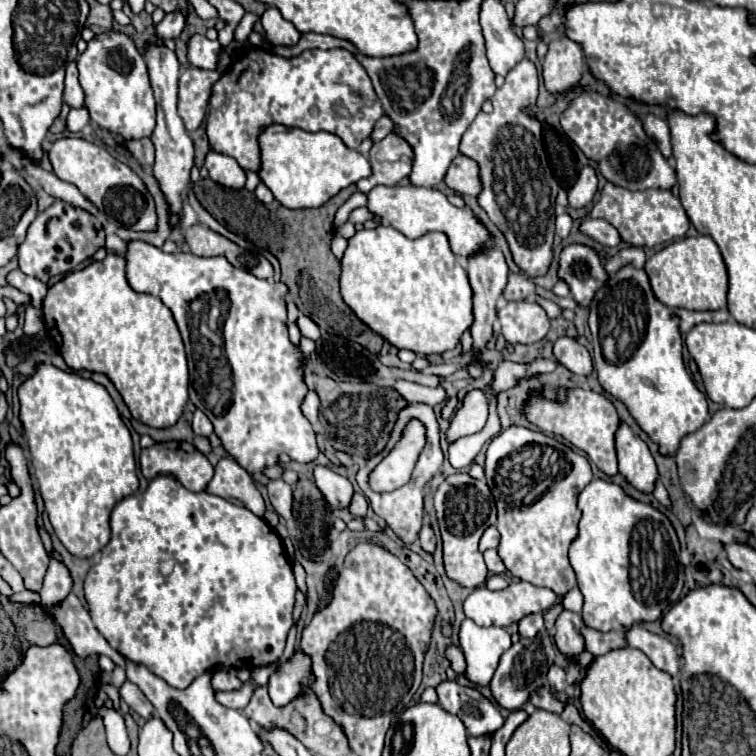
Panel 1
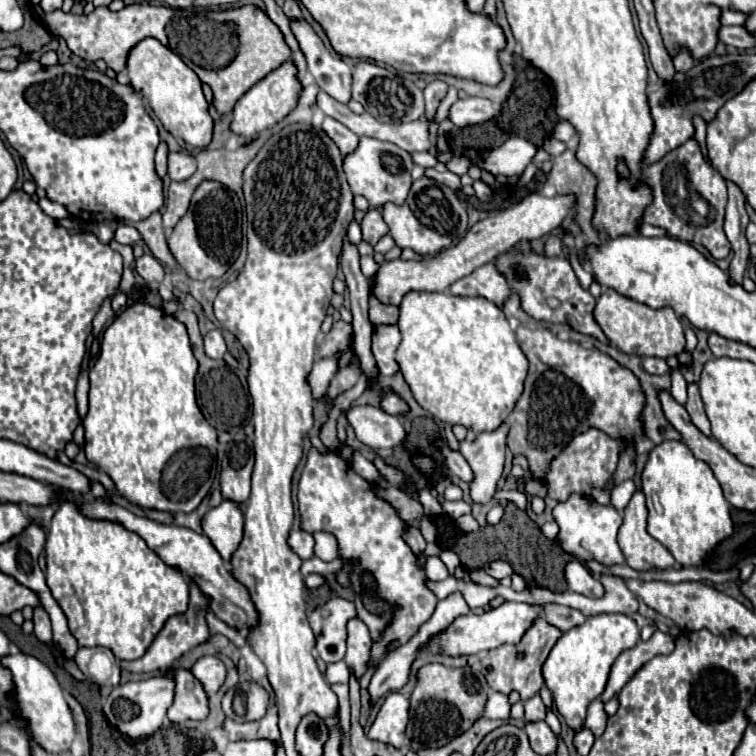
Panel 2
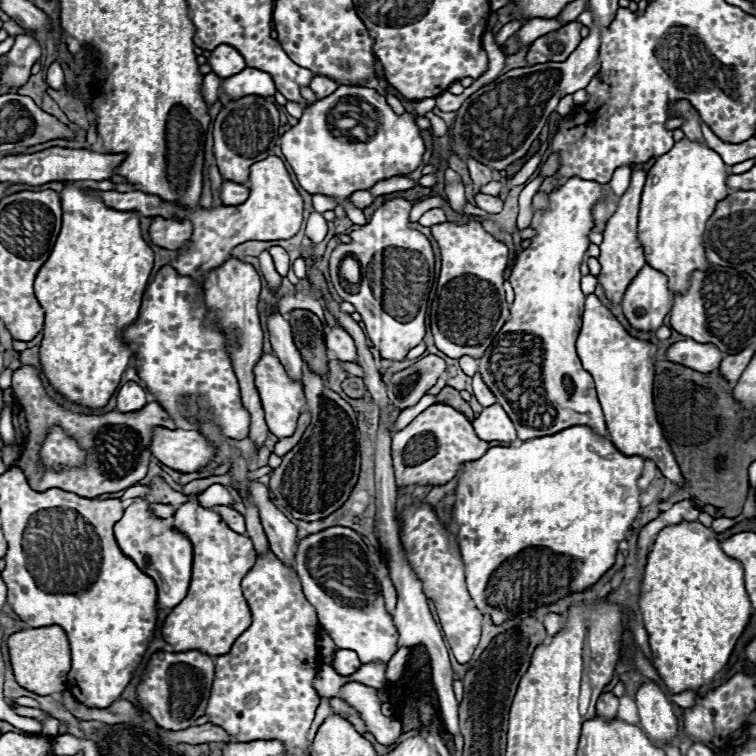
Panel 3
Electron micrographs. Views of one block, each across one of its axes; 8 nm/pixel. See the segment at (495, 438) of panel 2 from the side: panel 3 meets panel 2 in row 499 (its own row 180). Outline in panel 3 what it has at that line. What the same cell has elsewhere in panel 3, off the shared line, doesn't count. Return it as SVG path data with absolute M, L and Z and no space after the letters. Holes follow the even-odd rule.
M472 158L468 160L468 170L470 170L472 184L474 184L474 192L478 192L480 186L492 182L492 178L494 178L494 172L488 166L484 166L484 164L480 164L480 162L472 160Z

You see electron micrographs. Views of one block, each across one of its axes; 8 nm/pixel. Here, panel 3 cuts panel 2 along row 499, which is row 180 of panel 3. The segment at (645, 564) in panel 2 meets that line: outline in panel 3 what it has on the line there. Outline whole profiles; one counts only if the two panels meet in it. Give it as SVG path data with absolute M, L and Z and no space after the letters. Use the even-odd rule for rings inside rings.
M634 170L632 172L630 188L620 198L618 210L608 220L606 230L604 230L604 242L600 244L600 256L598 256L598 260L602 264L602 272L598 274L598 284L604 288L606 300L612 306L616 306L616 304L622 302L622 296L624 296L628 284L634 280L634 276L646 264L644 262L644 252L642 252L640 242L638 242L638 230L636 230L636 226L638 226L638 204L640 204L640 194L642 194L644 180L646 180L646 172L642 172L642 170Z

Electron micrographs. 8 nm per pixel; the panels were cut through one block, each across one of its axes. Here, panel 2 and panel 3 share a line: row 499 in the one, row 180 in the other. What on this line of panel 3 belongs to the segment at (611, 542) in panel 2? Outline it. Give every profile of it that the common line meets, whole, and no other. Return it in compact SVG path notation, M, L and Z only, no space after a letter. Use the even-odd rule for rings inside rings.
M578 176L570 178L560 190L550 192L550 208L546 212L534 212L530 228L536 230L532 244L524 248L512 268L510 284L514 286L516 298L510 306L510 320L496 334L484 356L480 356L478 372L496 396L498 404L508 412L510 420L516 424L518 438L530 440L540 436L552 436L570 426L590 426L598 436L606 436L602 408L596 398L592 376L582 368L580 358L576 354L576 338L582 326L584 312L584 294L580 290L580 264L586 258L588 250L588 234L594 226L592 206L604 198L602 184L588 182Z

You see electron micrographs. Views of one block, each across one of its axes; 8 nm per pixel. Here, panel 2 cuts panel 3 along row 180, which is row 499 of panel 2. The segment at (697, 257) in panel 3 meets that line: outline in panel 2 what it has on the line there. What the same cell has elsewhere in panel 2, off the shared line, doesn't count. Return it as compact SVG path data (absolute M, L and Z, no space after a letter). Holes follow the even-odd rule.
M664 440L650 450L642 470L642 492L646 496L648 508L648 534L664 544L674 560L682 566L700 566L700 558L704 558L704 554L708 554L708 550L712 550L716 542L722 542L734 530L730 520L730 504L722 494L720 482L712 474L710 466L698 460L692 450L680 440Z

